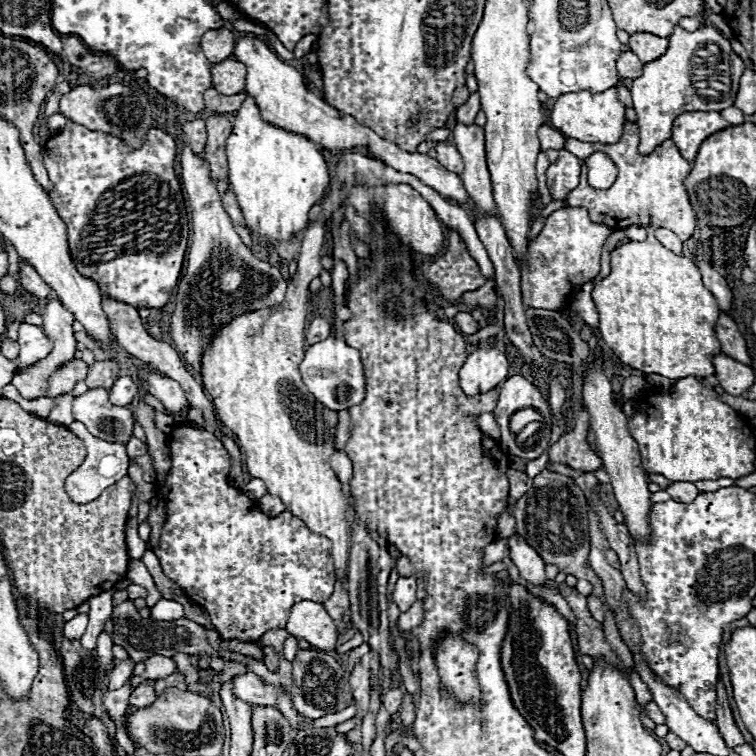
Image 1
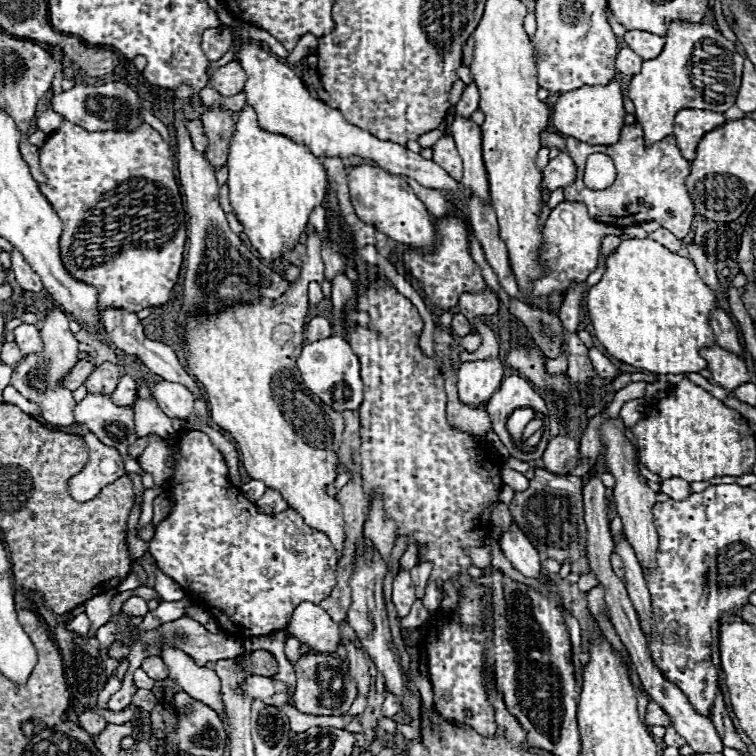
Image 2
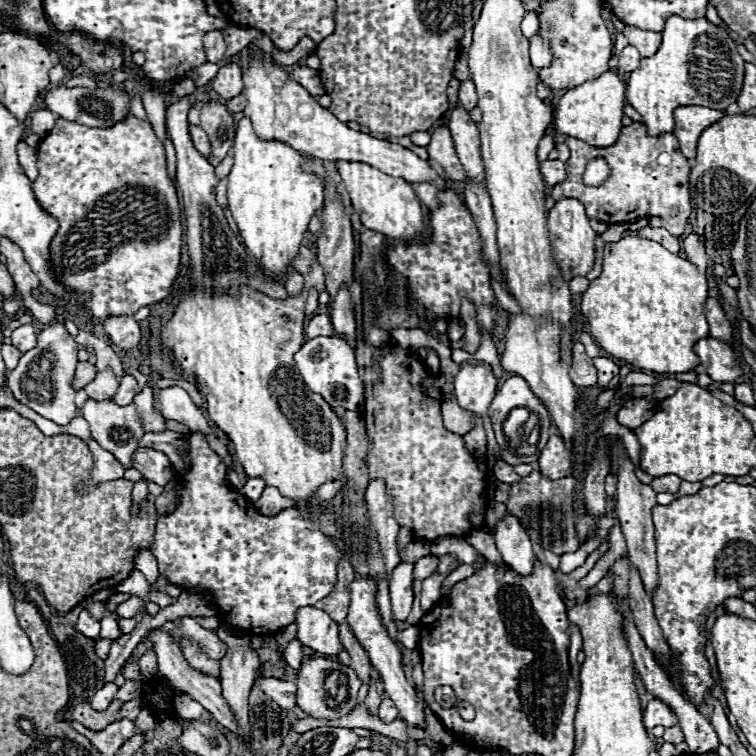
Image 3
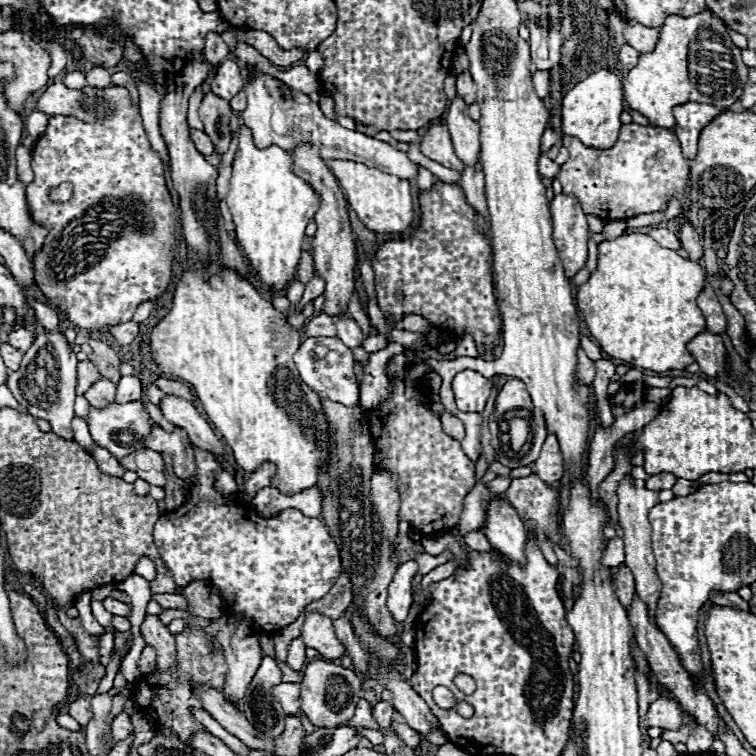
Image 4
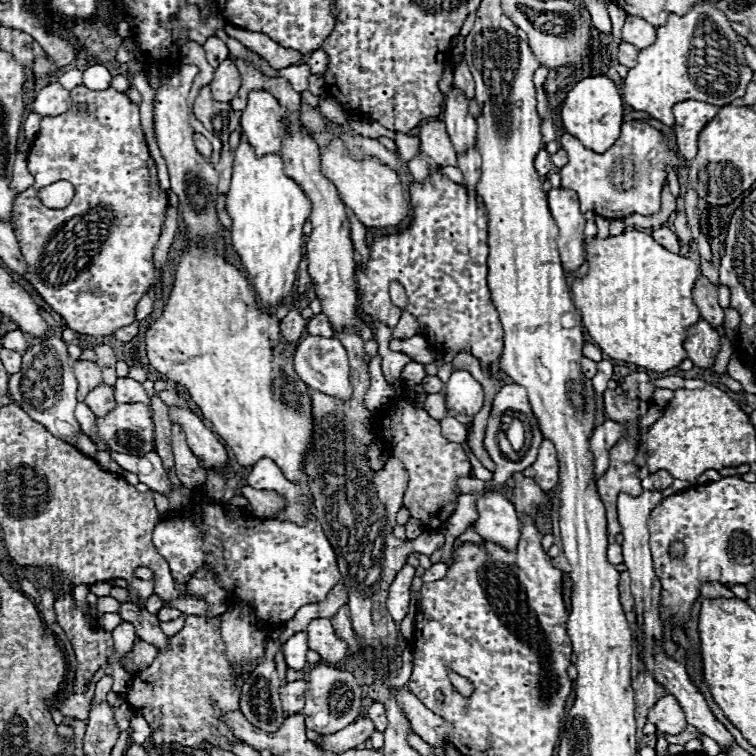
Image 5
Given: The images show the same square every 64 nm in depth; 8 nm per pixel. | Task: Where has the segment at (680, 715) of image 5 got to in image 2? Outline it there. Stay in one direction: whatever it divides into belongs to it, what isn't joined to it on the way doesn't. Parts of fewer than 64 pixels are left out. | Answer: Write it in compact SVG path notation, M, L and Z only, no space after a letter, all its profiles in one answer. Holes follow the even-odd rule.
M650 702L648 708L650 708L648 716L654 716L654 718L646 718L646 724L648 724L648 726L670 726L670 724L672 724L670 716L668 716L656 702ZM652 708L654 708L654 712L652 712Z

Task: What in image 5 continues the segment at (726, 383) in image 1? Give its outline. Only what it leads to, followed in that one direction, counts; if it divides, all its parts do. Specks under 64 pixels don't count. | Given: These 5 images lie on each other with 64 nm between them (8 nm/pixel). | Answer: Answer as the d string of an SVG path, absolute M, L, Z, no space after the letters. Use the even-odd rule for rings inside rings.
M698 320L692 324L692 328L688 328L684 350L688 352L688 358L694 362L694 366L710 368L720 350L720 334L706 320Z

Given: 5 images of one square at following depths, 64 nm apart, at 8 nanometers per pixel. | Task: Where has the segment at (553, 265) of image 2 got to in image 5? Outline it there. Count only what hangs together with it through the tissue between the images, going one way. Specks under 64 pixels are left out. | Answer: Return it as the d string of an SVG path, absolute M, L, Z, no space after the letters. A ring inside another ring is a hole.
M552 188L548 192L548 206L552 218L558 224L558 252L566 272L574 272L582 266L582 240L584 240L584 214L578 208L578 196L568 188Z

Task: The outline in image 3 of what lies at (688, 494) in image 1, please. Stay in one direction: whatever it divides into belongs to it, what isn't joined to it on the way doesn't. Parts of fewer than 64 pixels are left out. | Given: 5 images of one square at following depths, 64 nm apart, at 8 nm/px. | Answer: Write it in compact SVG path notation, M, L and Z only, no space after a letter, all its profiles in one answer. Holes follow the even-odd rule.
M658 476L658 478L652 478L650 486L656 492L672 492L672 494L676 494L676 490L680 486L680 478L678 476Z

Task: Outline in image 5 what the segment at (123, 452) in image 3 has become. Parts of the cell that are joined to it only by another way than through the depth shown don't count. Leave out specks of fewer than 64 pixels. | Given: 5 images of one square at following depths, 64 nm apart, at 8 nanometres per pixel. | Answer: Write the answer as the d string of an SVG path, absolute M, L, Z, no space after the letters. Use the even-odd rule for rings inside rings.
M120 404L104 418L98 418L98 434L116 452L144 456L144 452L154 452L154 422L152 410L146 404Z

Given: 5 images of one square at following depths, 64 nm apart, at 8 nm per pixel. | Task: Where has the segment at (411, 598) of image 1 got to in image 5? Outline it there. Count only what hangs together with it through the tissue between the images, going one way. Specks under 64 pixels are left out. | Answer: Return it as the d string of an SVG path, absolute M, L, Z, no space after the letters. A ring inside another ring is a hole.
M406 564L396 580L390 584L390 592L388 592L388 600L386 600L386 606L388 606L388 612L392 614L394 622L402 622L408 614L408 606L410 606L410 584L412 584L412 578L414 578L414 572L416 568Z

